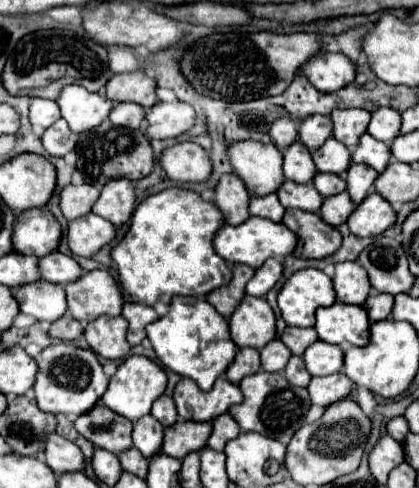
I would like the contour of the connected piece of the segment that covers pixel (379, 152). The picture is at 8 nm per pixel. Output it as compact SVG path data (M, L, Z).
M362 135L358 149L352 153L352 161L354 163L364 163L374 167L378 173L382 173L386 169L386 165L392 161L390 157L390 145L386 145L384 141L374 139L372 135Z

